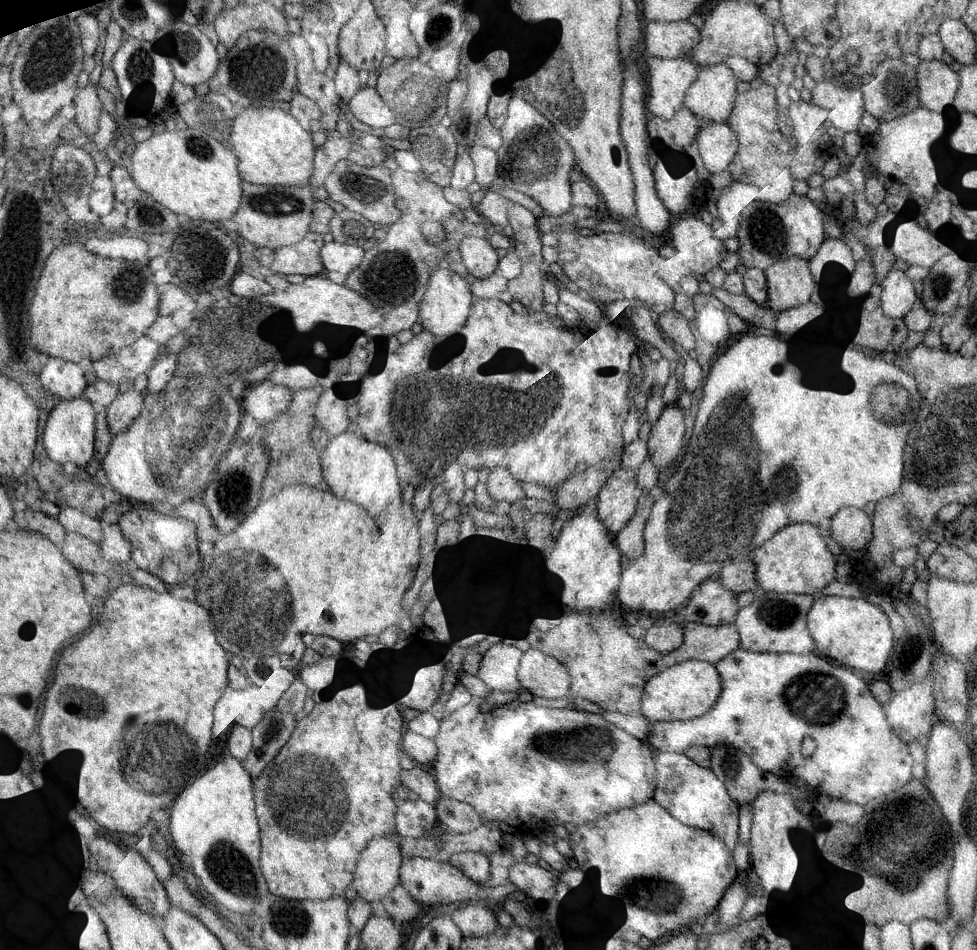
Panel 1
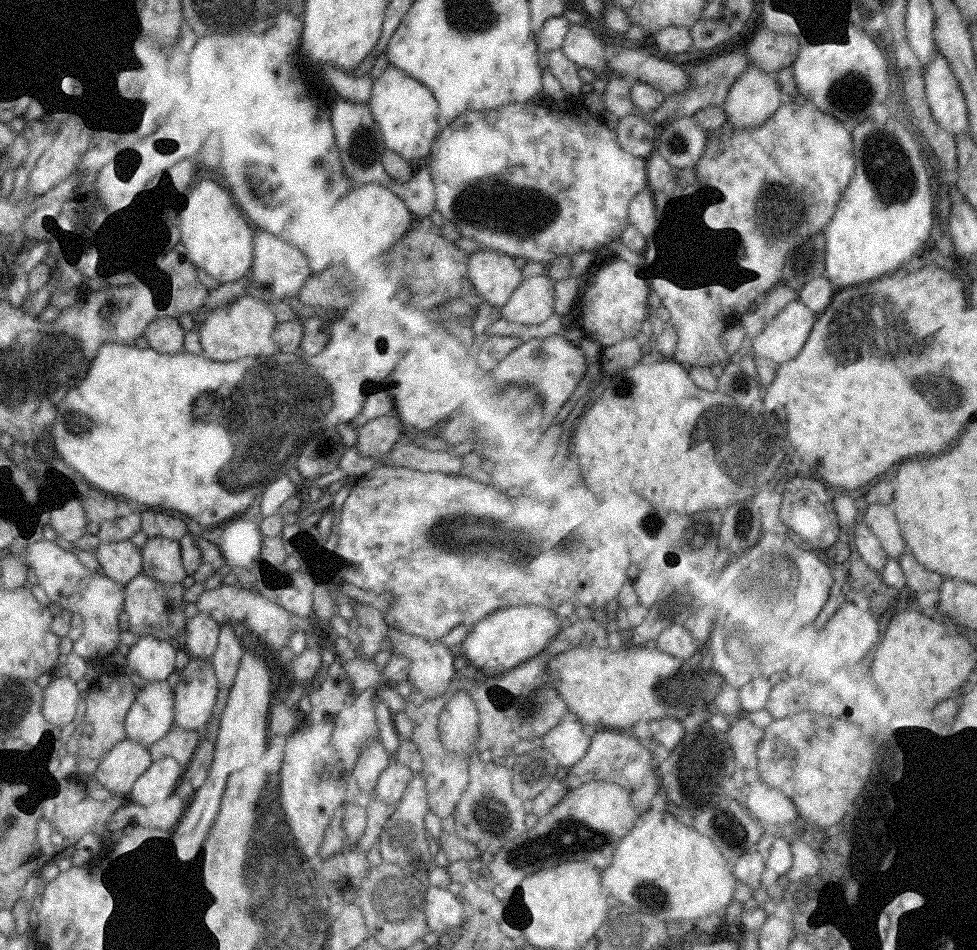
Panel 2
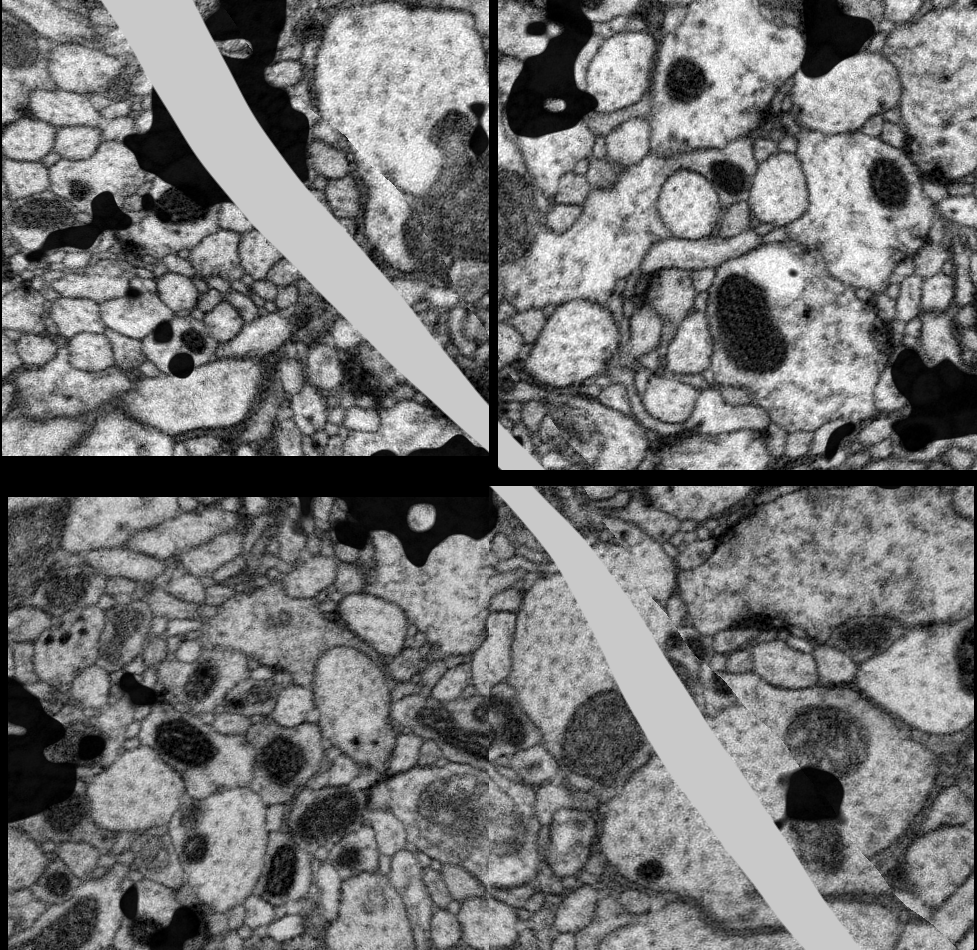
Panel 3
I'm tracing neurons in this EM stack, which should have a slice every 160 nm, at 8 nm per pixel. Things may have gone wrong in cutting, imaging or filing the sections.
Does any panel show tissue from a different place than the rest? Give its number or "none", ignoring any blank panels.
none

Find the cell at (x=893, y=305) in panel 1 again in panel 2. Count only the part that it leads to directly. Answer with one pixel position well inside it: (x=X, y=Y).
(x=69, y=519)

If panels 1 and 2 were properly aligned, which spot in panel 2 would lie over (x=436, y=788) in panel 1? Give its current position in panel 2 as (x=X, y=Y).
(x=647, y=180)

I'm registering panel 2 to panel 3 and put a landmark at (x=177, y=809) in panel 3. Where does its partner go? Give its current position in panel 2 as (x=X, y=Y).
(x=598, y=889)

